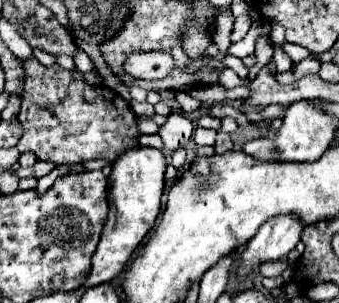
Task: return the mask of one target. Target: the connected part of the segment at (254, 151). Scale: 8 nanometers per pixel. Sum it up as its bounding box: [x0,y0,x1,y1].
[243,138,275,160]

